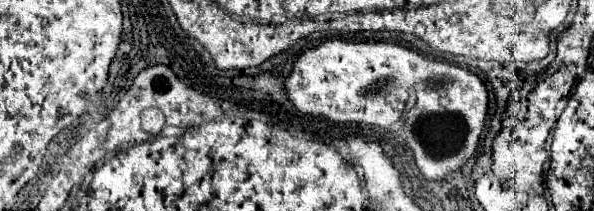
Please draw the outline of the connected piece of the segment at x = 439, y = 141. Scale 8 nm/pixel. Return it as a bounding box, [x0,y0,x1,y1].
[284,40,488,182]

